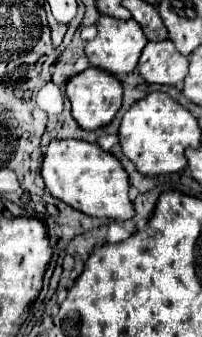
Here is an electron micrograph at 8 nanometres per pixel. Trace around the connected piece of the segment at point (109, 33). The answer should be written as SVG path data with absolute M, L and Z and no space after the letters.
M101 16L97 22L97 36L87 42L85 54L89 64L113 76L123 76L135 70L147 38L141 34L137 22L121 22Z

